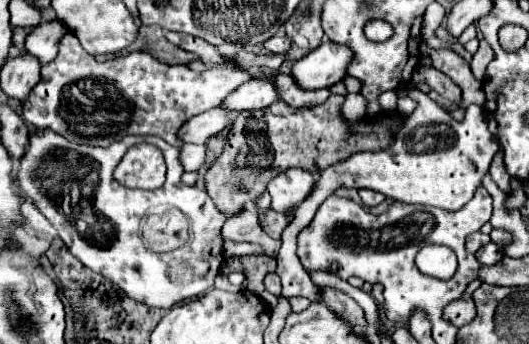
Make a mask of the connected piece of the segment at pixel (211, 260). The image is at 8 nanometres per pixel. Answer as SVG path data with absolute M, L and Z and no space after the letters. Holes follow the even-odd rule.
M33 128L29 146L25 150L25 156L21 158L17 180L21 192L27 198L35 200L41 214L53 224L53 228L59 232L61 240L67 244L69 252L77 260L81 260L93 272L111 280L129 298L153 308L171 308L181 300L203 296L213 288L213 280L223 264L221 228L227 220L227 216L219 208L215 208L209 194L203 188L183 184L181 174L183 168L179 160L179 148L173 148L159 136L125 136L125 140L117 144L97 148L71 144L69 140L57 136L57 132L49 132L47 128ZM139 142L159 146L165 156L166 180L159 190L127 190L113 178L113 170L127 148ZM49 178L57 178L61 184L77 182L77 186L45 186L45 180ZM121 190L125 190L125 196L121 194ZM83 202L89 202L89 206L81 206ZM157 206L177 208L187 218L189 238L183 242L183 246L169 252L153 252L145 244L141 234L141 220Z

